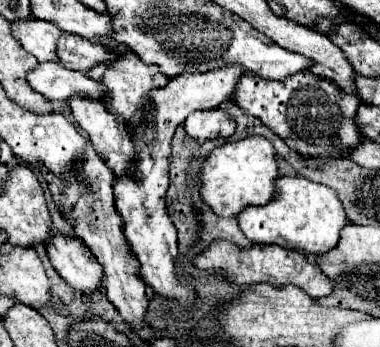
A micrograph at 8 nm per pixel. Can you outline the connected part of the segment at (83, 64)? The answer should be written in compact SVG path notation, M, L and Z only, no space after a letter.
M63 34L59 38L59 62L69 70L81 70L87 72L97 62L113 60L115 56L107 52L105 48L99 48L99 44L91 44L83 38L69 38L69 34Z

